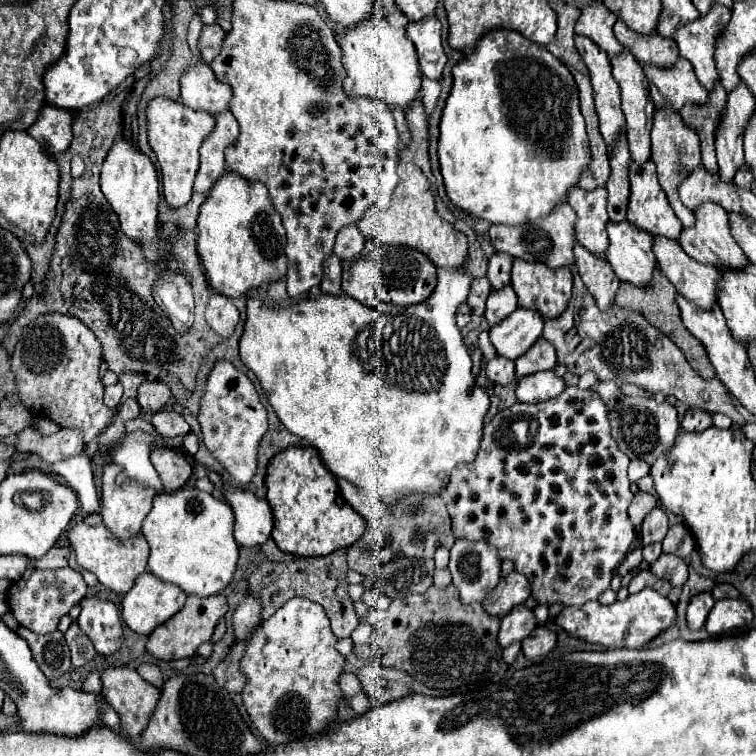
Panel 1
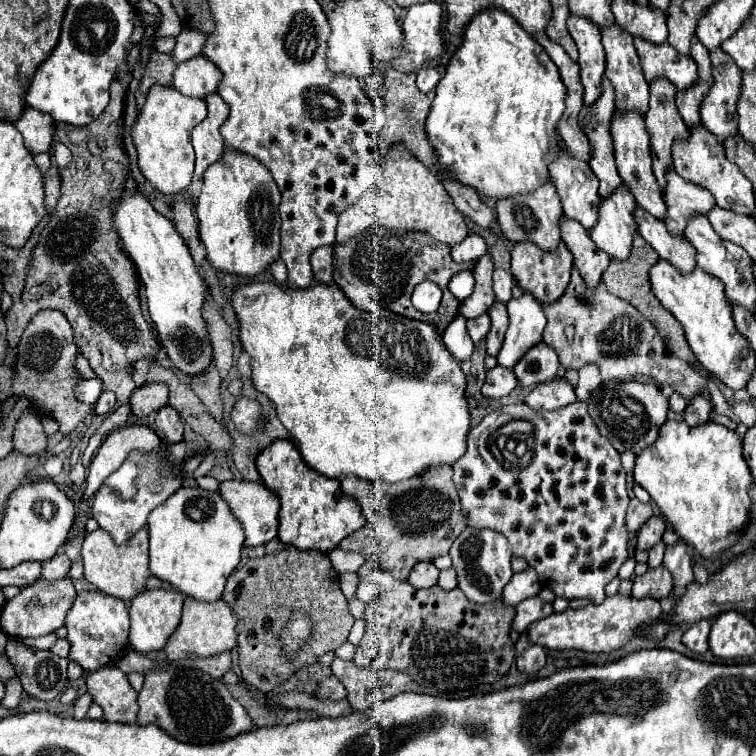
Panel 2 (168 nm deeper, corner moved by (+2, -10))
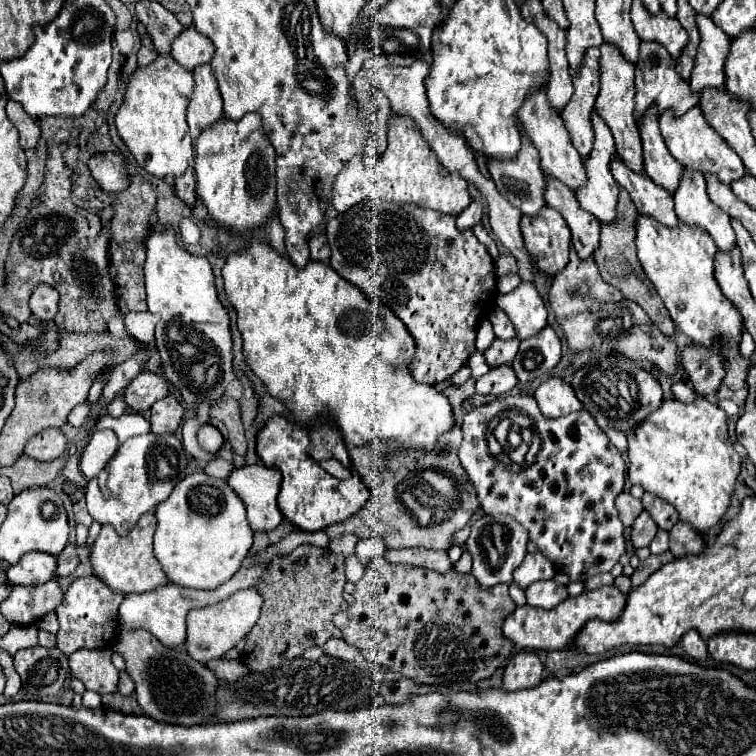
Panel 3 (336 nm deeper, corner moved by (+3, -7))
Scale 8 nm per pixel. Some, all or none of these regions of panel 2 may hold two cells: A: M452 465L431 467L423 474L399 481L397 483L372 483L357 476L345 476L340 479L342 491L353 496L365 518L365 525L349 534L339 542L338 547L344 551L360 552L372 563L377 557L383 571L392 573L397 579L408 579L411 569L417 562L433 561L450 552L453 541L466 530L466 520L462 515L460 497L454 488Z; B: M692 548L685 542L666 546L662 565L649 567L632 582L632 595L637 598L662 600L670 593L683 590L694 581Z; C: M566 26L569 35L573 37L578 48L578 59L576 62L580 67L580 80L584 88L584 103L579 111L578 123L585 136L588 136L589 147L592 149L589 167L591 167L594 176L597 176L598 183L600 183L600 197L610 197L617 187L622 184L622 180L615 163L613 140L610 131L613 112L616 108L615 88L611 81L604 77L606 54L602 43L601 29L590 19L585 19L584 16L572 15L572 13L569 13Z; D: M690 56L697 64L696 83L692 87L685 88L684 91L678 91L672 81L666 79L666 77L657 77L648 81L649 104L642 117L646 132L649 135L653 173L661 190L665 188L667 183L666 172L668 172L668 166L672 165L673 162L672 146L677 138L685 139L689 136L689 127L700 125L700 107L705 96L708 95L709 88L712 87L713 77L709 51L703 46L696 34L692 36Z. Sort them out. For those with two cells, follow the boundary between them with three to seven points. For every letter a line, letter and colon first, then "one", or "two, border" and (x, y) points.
A: one
B: two, border (662, 565), (671, 576), (675, 589)
C: two, border (604, 77), (596, 100), (593, 103), (583, 103)
D: two, border (678, 91), (675, 94), (675, 104), (678, 113), (688, 127)

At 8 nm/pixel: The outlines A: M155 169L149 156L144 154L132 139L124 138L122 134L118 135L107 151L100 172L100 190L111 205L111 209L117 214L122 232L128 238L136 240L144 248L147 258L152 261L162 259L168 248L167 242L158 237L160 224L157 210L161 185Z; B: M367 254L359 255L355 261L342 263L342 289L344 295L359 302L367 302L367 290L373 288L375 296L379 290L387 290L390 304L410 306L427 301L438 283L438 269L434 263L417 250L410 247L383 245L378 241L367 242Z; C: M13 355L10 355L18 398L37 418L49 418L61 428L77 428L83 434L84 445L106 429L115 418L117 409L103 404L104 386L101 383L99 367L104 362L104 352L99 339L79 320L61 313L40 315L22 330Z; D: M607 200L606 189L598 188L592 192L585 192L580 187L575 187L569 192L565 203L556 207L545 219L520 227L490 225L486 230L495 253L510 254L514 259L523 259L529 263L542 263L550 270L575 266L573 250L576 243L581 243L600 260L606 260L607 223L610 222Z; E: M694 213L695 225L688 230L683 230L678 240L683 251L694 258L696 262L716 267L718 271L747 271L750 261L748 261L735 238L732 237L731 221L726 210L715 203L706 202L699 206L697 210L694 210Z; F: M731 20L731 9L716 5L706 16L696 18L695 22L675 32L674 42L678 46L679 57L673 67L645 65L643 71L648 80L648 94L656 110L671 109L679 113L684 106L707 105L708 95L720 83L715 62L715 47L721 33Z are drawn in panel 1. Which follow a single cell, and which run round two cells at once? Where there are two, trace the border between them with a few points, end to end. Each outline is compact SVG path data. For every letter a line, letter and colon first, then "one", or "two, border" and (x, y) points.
A: one
B: one
C: one
D: two, border (566, 200), (566, 203), (575, 214), (574, 230), (576, 242)
E: one
F: two, border (680, 57), (684, 57), (691, 64), (696, 78), (709, 93)

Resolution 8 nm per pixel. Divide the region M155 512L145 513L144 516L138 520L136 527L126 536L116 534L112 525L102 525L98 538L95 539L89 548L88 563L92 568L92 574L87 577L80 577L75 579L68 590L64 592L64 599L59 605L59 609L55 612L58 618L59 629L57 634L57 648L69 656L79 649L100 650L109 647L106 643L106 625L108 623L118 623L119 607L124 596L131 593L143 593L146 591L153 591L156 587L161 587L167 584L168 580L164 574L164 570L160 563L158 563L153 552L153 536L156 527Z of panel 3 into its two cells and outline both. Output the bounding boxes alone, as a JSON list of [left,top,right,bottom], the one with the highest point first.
[[88,512,167,595],[55,575,124,656]]

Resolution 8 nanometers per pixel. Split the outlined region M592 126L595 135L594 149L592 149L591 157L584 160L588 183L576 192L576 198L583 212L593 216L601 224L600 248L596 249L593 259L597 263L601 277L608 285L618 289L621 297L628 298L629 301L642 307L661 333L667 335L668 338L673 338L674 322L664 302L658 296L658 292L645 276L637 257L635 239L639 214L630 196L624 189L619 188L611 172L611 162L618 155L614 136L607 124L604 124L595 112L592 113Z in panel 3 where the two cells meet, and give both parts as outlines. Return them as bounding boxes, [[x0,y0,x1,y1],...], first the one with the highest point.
[[576,112,620,225],[593,188,675,338]]

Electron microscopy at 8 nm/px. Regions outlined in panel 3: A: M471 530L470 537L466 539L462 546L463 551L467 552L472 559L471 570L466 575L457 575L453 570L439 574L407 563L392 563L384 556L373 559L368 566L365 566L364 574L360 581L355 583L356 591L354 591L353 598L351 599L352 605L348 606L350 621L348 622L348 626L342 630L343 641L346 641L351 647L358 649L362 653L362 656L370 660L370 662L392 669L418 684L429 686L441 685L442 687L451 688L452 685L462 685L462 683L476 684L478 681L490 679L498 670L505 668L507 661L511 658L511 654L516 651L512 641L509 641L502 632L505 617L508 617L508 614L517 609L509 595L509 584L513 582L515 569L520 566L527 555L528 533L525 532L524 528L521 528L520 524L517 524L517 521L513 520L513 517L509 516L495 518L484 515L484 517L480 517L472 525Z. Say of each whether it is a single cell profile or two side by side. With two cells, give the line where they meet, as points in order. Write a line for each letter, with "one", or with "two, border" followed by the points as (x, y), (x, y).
A: two, border (469, 573), (476, 585), (483, 591), (489, 590), (499, 583), (508, 584)

